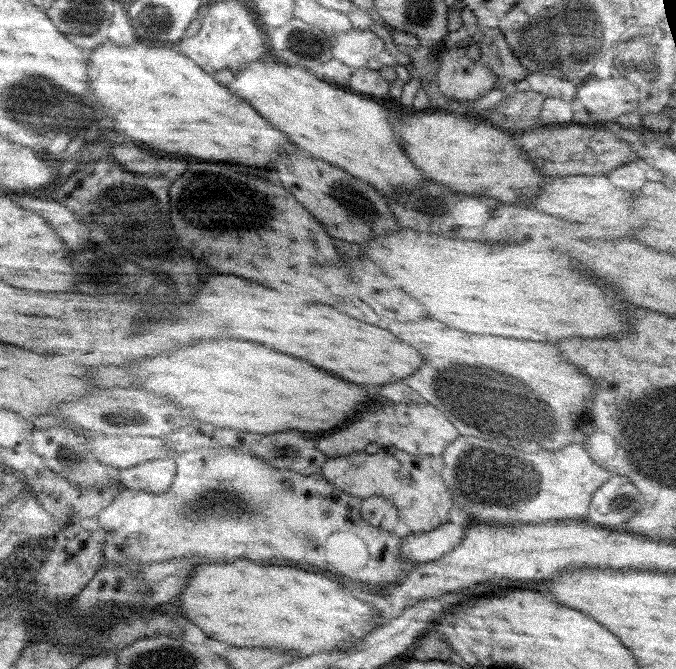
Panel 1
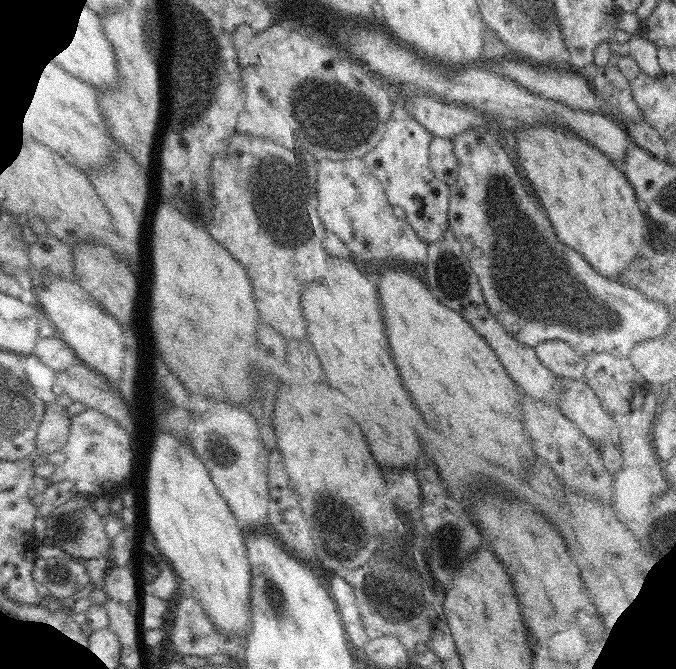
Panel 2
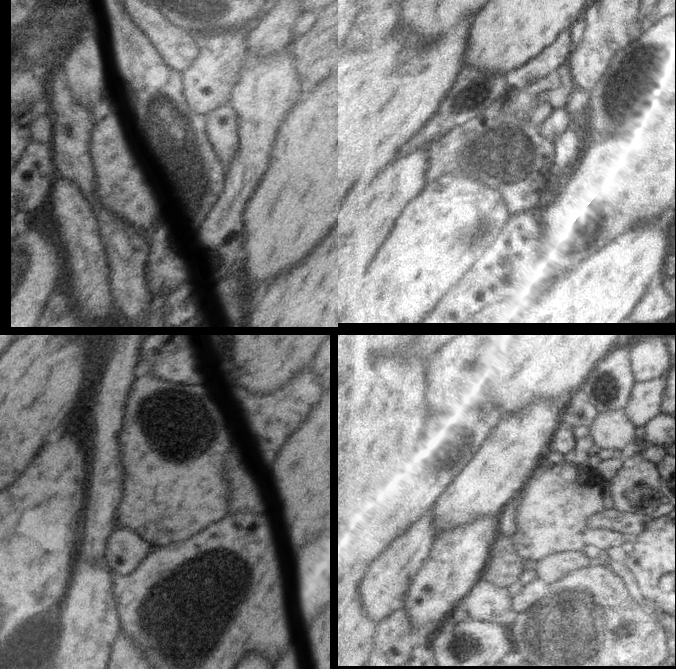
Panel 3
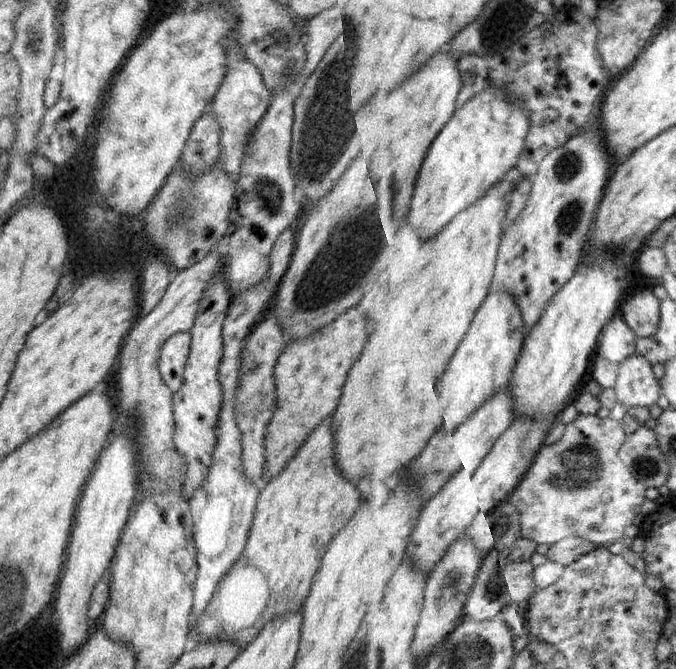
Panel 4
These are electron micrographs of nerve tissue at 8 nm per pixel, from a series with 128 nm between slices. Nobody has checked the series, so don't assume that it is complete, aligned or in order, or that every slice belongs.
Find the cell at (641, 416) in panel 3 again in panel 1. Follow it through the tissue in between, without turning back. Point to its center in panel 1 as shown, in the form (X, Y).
(308, 8)

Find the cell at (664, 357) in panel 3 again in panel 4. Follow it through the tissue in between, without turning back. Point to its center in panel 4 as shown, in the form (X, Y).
(644, 312)

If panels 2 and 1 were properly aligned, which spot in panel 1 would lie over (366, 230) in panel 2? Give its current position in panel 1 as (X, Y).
(378, 413)

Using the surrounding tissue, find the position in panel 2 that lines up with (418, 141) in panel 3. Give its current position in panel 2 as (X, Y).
(439, 493)

